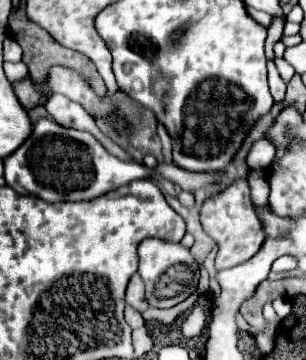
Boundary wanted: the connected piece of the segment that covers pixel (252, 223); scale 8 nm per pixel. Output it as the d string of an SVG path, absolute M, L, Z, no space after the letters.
M234 181L226 191L222 191L216 197L210 197L200 209L200 221L204 231L218 243L216 269L228 269L248 261L264 241L262 223L254 213L254 207L250 201L250 189L246 181Z

